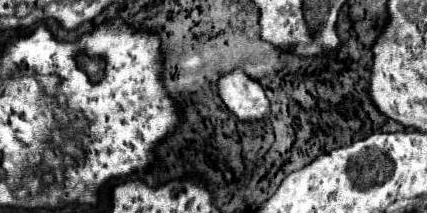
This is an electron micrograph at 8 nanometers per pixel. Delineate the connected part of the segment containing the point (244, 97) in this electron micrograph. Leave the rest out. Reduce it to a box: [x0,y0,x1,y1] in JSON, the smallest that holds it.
[217,69,269,121]

